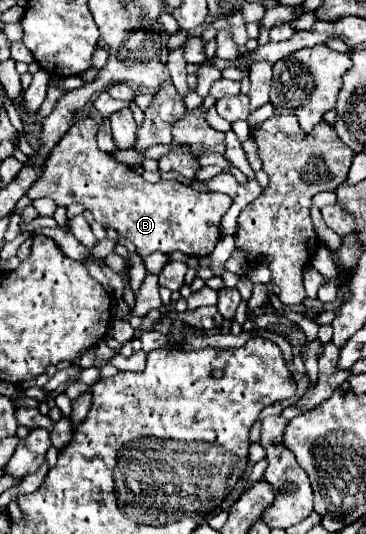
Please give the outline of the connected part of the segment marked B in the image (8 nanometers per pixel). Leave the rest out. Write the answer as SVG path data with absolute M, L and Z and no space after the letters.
M93 117L79 119L53 147L41 177L27 189L29 199L49 197L57 207L81 203L103 227L115 229L129 239L141 257L155 251L165 255L183 251L189 257L207 257L221 237L219 223L231 207L231 197L223 193L199 193L175 179L147 183L127 163L119 163L111 153L97 147L97 123Z

